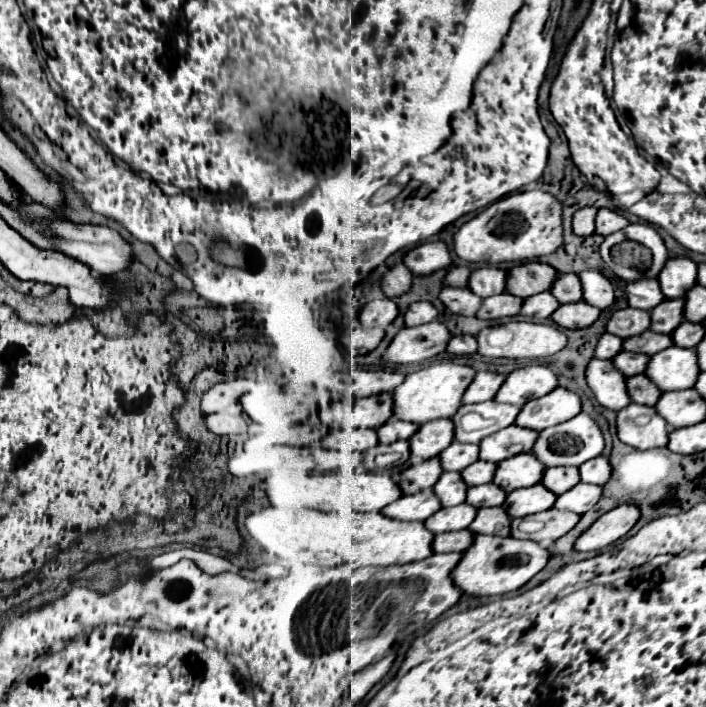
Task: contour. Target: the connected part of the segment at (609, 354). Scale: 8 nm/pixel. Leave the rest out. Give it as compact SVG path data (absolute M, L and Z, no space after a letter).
M609 332L601 334L599 342L597 342L597 350L595 350L595 356L597 358L613 358L617 352L621 352L621 338L619 336L613 336Z

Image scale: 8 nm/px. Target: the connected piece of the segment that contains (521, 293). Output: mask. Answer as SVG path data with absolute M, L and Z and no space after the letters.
M525 262L509 270L507 292L519 298L527 298L551 288L555 280L555 268L543 262Z

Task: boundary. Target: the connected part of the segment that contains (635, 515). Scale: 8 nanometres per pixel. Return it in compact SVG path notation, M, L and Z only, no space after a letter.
M631 504L617 506L599 516L573 544L575 552L599 552L623 538L639 520L639 508Z

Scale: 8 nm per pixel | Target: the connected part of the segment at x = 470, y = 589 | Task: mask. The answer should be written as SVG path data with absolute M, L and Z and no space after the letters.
M475 534L469 550L463 552L461 562L453 568L453 584L471 596L495 596L507 594L521 588L529 582L549 560L549 552L531 540L515 540L515 538L499 538L499 536L483 536Z

